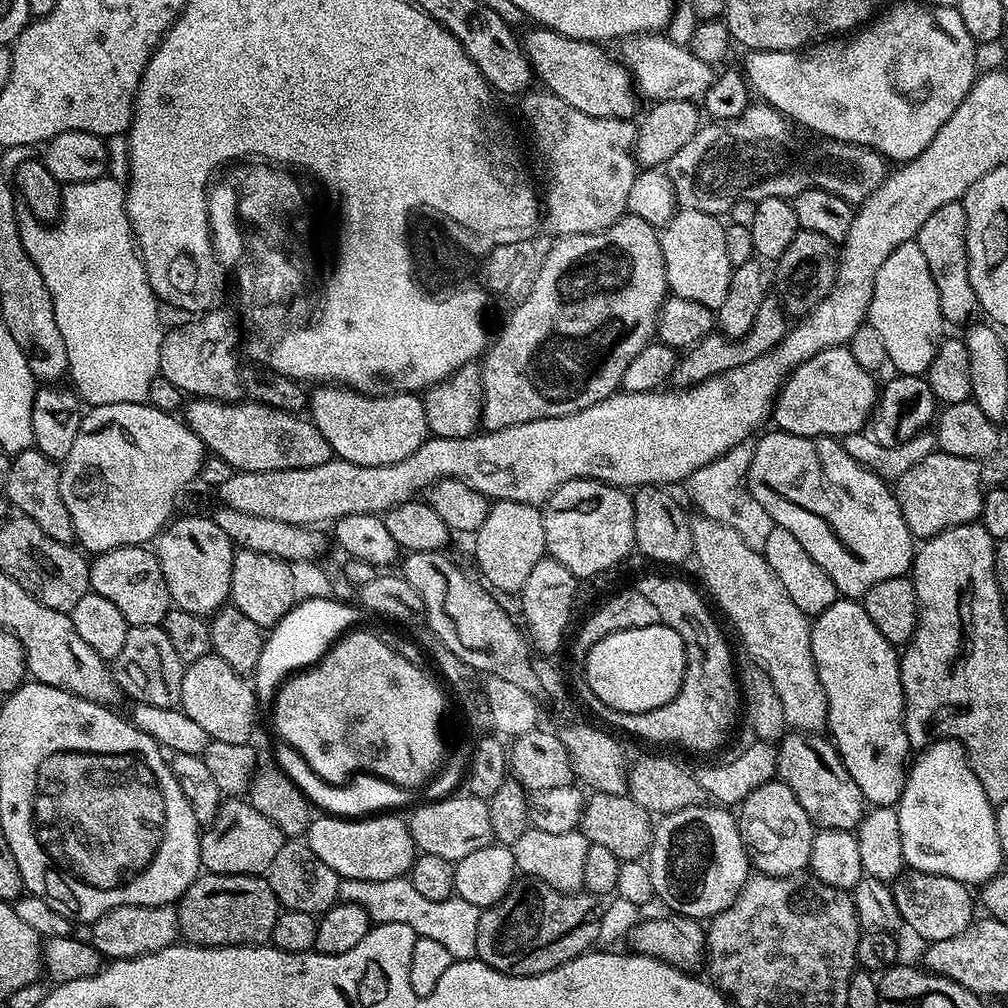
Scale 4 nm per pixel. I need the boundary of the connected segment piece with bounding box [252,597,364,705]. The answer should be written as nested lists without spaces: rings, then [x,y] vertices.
[[[308,598],[297,601],[264,639],[258,666],[252,675],[253,692],[261,705],[271,705],[280,685],[298,671],[312,667],[339,639],[364,618],[363,609],[351,603],[329,598]]]

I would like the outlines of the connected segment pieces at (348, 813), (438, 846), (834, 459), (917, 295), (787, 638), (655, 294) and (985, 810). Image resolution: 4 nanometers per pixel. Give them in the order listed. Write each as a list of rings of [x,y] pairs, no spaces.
[[[280,742],[277,743],[274,762],[280,767],[291,780],[306,793],[317,809],[325,813],[341,818],[367,818],[373,814],[384,814],[389,810],[407,809],[409,789],[398,786],[394,782],[386,782],[377,776],[367,774],[356,774],[347,782],[342,784],[331,784],[326,782],[316,771],[294,750],[294,746]]]
[[[456,794],[444,800],[420,802],[416,809],[413,807],[407,813],[408,829],[422,854],[435,854],[456,863],[493,841],[487,801],[471,794],[460,795]]]
[[[771,431],[760,441],[755,441],[746,481],[748,493],[766,514],[770,514],[775,527],[790,530],[790,534],[802,542],[806,554],[830,574],[830,582],[834,582],[837,593],[844,598],[862,598],[870,586],[878,586],[878,582],[886,582],[886,578],[908,576],[912,571],[914,537],[902,518],[902,510],[889,481],[854,462],[837,437]]]
[[[915,242],[898,246],[898,250],[882,262],[882,270],[878,270],[874,278],[867,323],[878,330],[882,346],[886,346],[888,364],[896,367],[899,375],[924,376],[927,373],[942,336],[940,327],[945,327],[946,321],[938,302],[938,286],[934,286],[930,266]]]
[[[697,515],[691,526],[692,551],[704,575],[703,587],[712,591],[715,607],[728,615],[745,650],[756,659],[753,661],[770,674],[770,682],[774,682],[774,690],[782,698],[785,725],[797,732],[823,733],[828,726],[828,703],[812,653],[810,617],[794,606],[763,555],[746,546],[729,524]]]
[[[625,214],[620,217],[618,222],[614,222],[608,227],[605,232],[591,232],[590,234],[578,234],[577,236],[566,236],[555,241],[557,244],[552,249],[543,253],[540,261],[540,268],[536,271],[536,277],[534,278],[534,286],[527,289],[524,301],[513,310],[508,316],[508,321],[504,324],[504,329],[500,333],[495,333],[494,339],[487,345],[486,351],[482,356],[482,394],[484,395],[484,401],[482,402],[482,410],[480,411],[480,423],[487,431],[493,432],[494,430],[502,430],[503,428],[509,428],[510,426],[518,426],[522,422],[534,422],[535,420],[541,420],[542,418],[554,418],[555,416],[569,416],[574,414],[578,410],[582,410],[586,406],[594,406],[594,402],[602,402],[602,398],[612,395],[613,392],[620,388],[620,382],[622,380],[622,374],[626,372],[626,366],[630,366],[630,361],[634,359],[639,352],[647,346],[653,339],[656,330],[656,316],[660,313],[660,307],[663,306],[666,297],[669,295],[668,283],[666,282],[666,266],[664,265],[664,259],[662,258],[662,246],[660,245],[660,232],[655,227],[652,227],[650,222],[643,221],[642,218],[636,217],[631,214]]]
[[[935,740],[917,756],[920,757],[917,760],[915,757],[907,769],[904,793],[895,805],[905,865],[914,872],[942,874],[969,886],[983,886],[1000,874],[1000,863],[1005,863],[1006,858],[998,842],[996,808],[986,798],[986,790],[982,790],[982,782],[974,774],[968,751],[958,740]]]

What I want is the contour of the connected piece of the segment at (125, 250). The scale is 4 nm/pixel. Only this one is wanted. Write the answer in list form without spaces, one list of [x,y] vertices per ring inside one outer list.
[[[111,178],[91,180],[81,184],[70,184],[63,189],[60,197],[60,219],[51,226],[37,220],[31,214],[25,215],[25,220],[23,217],[19,221],[22,246],[26,250],[28,257],[34,262],[34,266],[38,266],[38,270],[44,279],[44,284],[50,290],[50,298],[54,306],[54,318],[58,322],[58,330],[62,334],[62,342],[66,342],[66,358],[68,359],[68,376],[70,377],[71,387],[81,401],[88,406],[93,404],[113,404],[114,402],[143,404],[148,399],[150,382],[160,375],[160,355],[162,354],[162,342],[164,341],[166,328],[165,325],[160,325],[161,305],[158,303],[155,294],[152,293],[152,287],[148,284],[144,263],[140,261],[140,254],[136,250],[136,239],[132,237],[132,227],[128,221],[126,206],[124,205],[125,191],[125,185],[121,181],[119,184],[118,181],[111,180]]]

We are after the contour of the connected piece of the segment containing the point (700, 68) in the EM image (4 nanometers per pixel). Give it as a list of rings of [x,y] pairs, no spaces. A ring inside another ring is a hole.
[[[632,34],[621,39],[618,47],[619,59],[628,67],[637,93],[641,97],[649,96],[652,102],[699,101],[718,79],[713,65],[702,62],[702,58],[694,58],[691,47],[675,45],[664,34]]]

